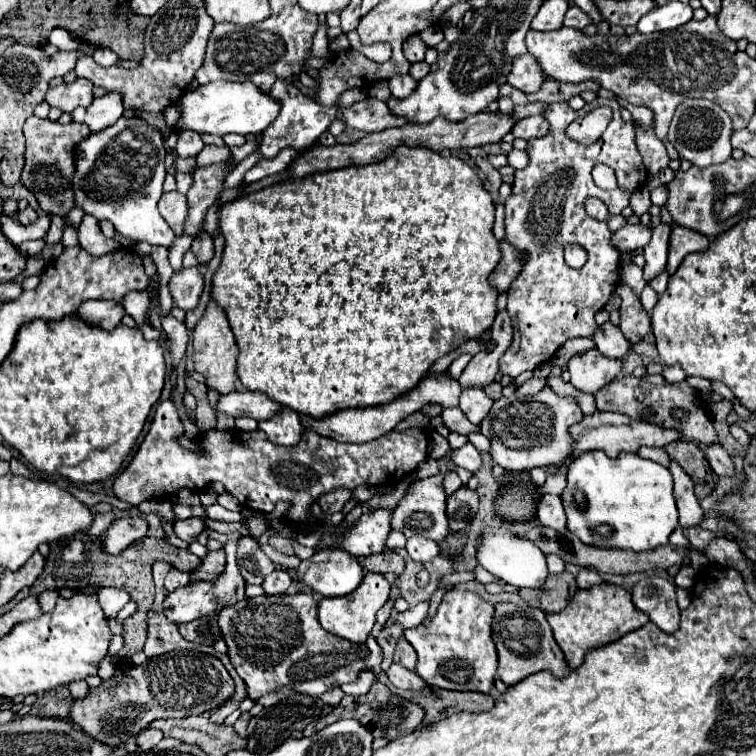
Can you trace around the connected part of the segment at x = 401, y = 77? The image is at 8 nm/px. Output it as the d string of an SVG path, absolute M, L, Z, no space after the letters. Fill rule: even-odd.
M396 74L396 76L392 76L392 78L388 80L388 84L390 84L392 96L396 96L396 98L406 98L406 96L412 94L412 90L416 88L418 82L416 82L410 74Z

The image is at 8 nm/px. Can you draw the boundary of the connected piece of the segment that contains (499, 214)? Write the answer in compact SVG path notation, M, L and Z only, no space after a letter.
M504 204L496 206L496 222L494 222L494 236L498 240L504 238Z

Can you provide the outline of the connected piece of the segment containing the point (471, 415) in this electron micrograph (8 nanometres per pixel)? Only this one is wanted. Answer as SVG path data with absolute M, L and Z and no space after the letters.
M480 388L462 390L462 394L460 394L460 410L466 414L466 418L472 424L478 424L488 414L490 406L492 406L492 400L488 400L484 390L480 390Z

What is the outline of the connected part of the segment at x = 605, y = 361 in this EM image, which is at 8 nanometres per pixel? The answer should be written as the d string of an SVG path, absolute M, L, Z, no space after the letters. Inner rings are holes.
M596 348L584 350L568 362L570 382L586 394L596 394L622 372L622 360L606 358Z

